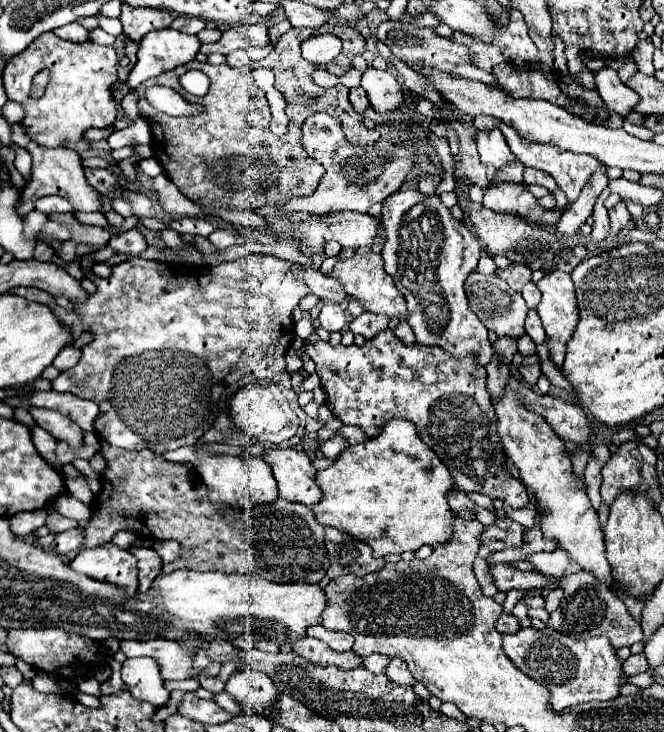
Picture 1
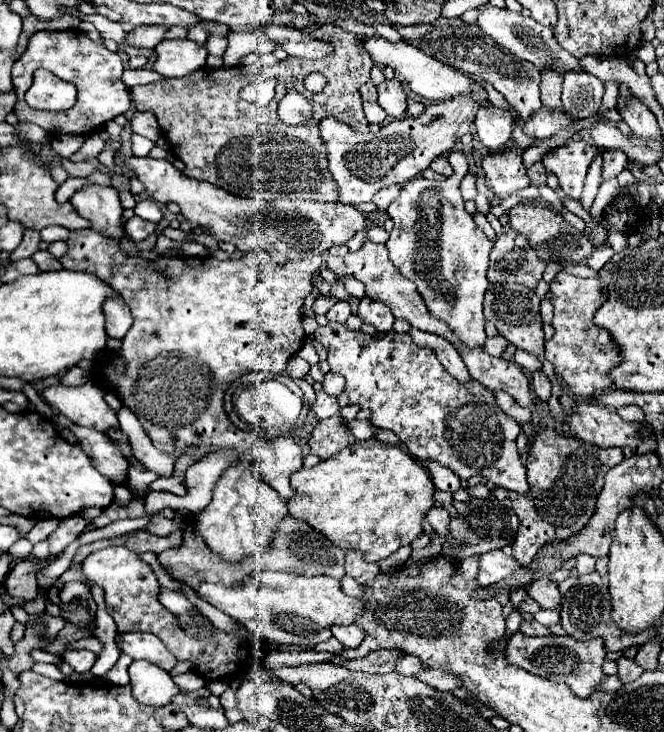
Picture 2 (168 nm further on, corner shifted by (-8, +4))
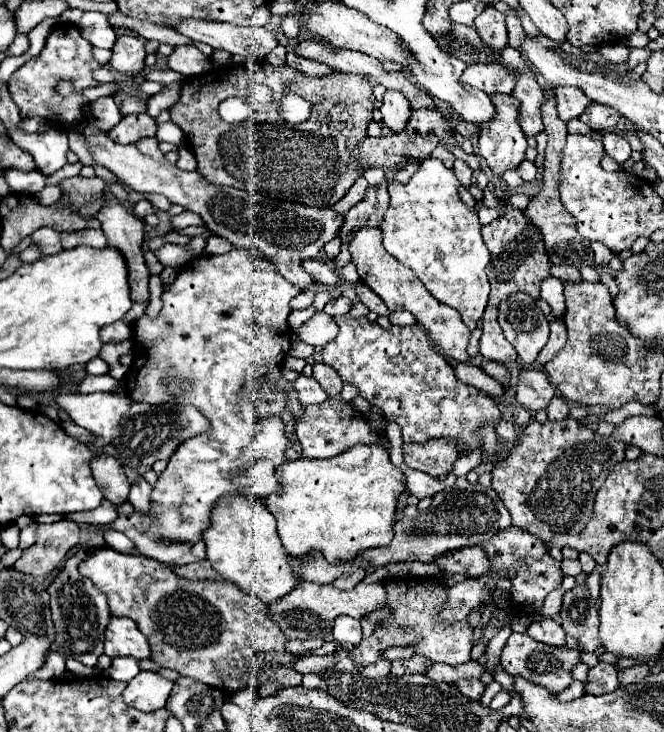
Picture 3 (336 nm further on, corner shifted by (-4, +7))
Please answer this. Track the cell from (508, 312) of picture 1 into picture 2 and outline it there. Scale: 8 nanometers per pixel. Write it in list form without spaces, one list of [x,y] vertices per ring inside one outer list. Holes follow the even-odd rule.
[[[490,285],[484,297],[484,317],[488,323],[496,325],[498,333],[506,337],[510,343],[514,343],[518,349],[524,349],[532,355],[536,355],[542,361],[542,371],[554,381],[554,369],[544,357],[544,333],[542,333],[542,319],[540,319],[540,299],[536,297],[534,291],[530,291],[524,285]]]

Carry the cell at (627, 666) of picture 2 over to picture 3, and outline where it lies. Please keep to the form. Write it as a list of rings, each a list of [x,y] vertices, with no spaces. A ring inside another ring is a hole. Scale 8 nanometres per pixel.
[[[598,662],[594,668],[588,670],[588,680],[586,680],[586,694],[608,694],[618,688],[618,670],[614,670],[614,664],[604,664]]]

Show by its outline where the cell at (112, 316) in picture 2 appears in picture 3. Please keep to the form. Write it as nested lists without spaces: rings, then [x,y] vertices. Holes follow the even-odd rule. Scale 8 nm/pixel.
[[[118,320],[118,322],[114,322],[114,324],[110,324],[110,326],[104,326],[102,330],[100,330],[100,340],[104,342],[104,344],[118,344],[118,342],[122,342],[122,340],[128,340],[132,336],[132,328],[128,326],[128,324],[124,324],[122,320]]]

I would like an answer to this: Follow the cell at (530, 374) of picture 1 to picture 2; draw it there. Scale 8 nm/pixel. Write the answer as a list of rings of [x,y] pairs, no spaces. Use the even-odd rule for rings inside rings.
[[[534,371],[534,373],[532,373],[532,389],[534,389],[534,393],[536,393],[542,401],[548,401],[552,383],[550,383],[550,379],[544,375],[544,371]]]

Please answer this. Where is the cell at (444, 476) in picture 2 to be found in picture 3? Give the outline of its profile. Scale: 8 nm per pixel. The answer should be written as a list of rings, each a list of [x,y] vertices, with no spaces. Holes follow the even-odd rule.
[[[432,438],[422,444],[404,444],[406,464],[434,478],[450,472],[456,458],[458,458],[458,442],[454,438]]]

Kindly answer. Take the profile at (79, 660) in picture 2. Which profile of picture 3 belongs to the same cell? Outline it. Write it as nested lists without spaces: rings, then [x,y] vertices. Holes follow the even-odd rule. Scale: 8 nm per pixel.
[[[110,616],[104,646],[110,658],[132,656],[136,660],[144,660],[150,656],[148,640],[136,628],[136,622],[128,616]]]

